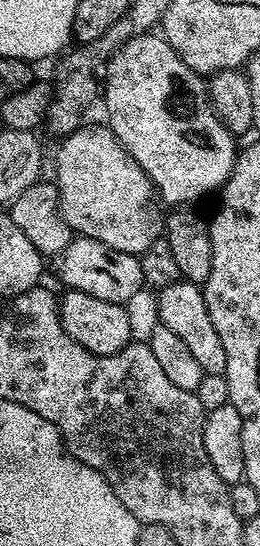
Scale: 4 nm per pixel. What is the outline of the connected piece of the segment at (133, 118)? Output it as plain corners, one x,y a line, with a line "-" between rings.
150,31
132,37
125,46
113,55
104,66
103,101
105,113
109,116
107,128
119,139
119,143
133,158
139,167
148,175
153,184
156,196
166,206
185,207
189,201
197,201
208,193
216,194
224,186
237,162
239,145
236,145
234,134
229,132
213,112
207,85
204,80
167,44
164,36

